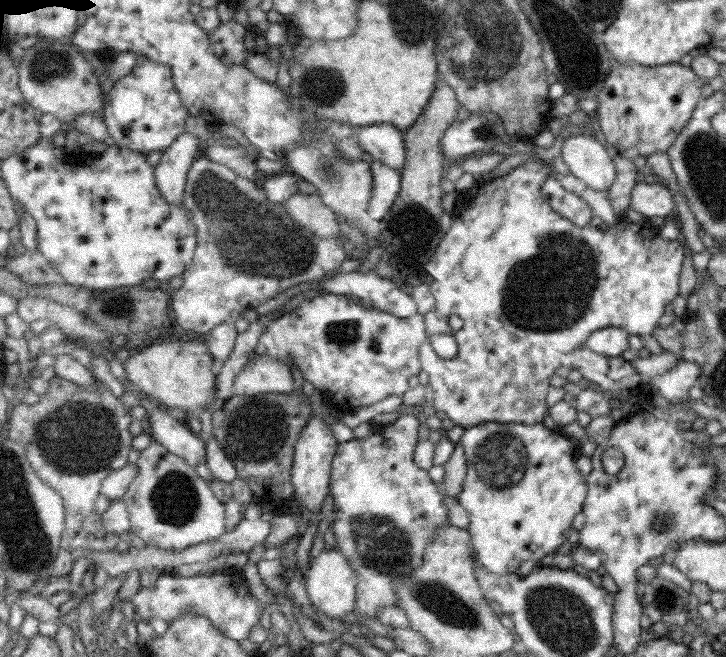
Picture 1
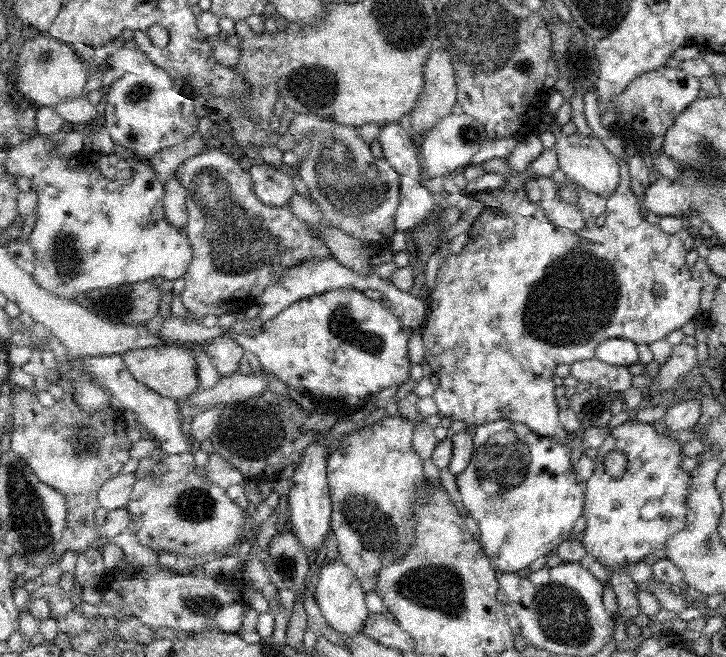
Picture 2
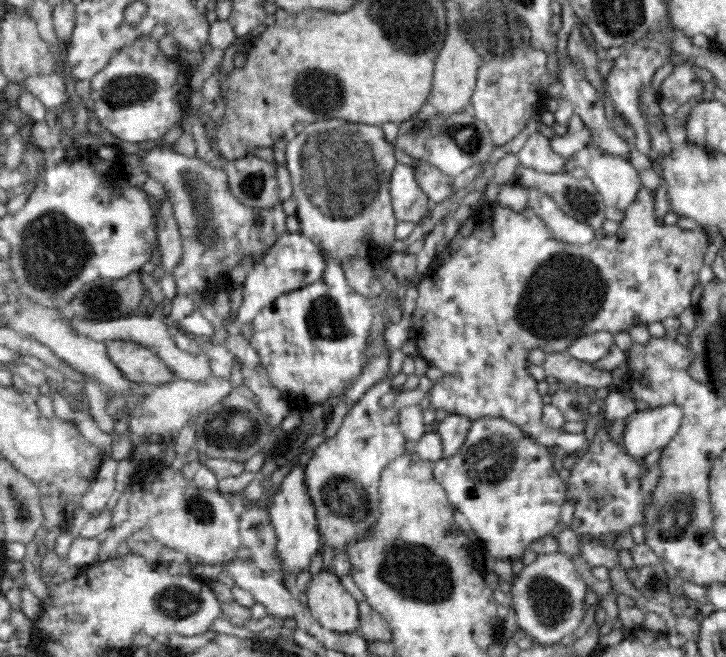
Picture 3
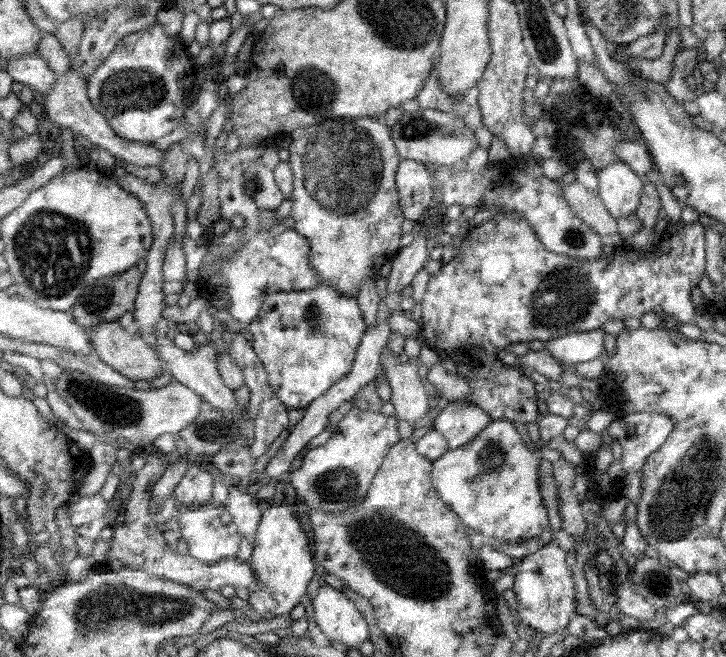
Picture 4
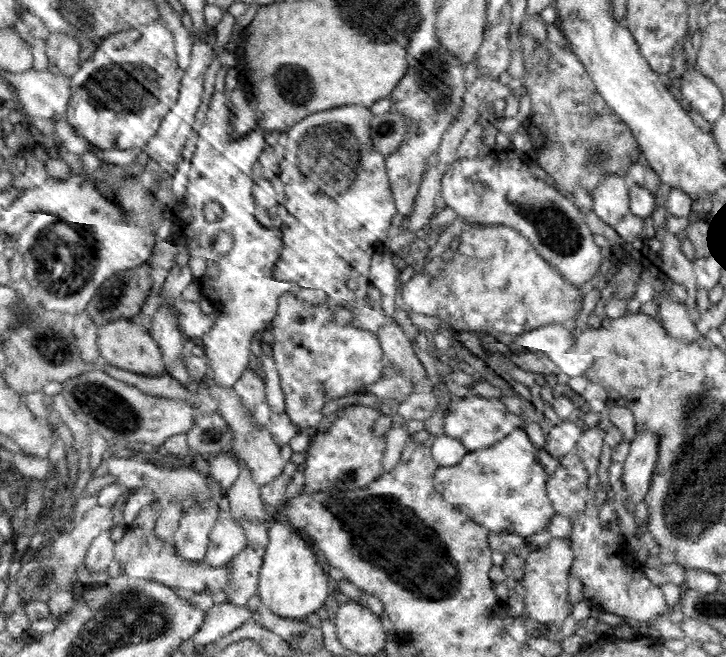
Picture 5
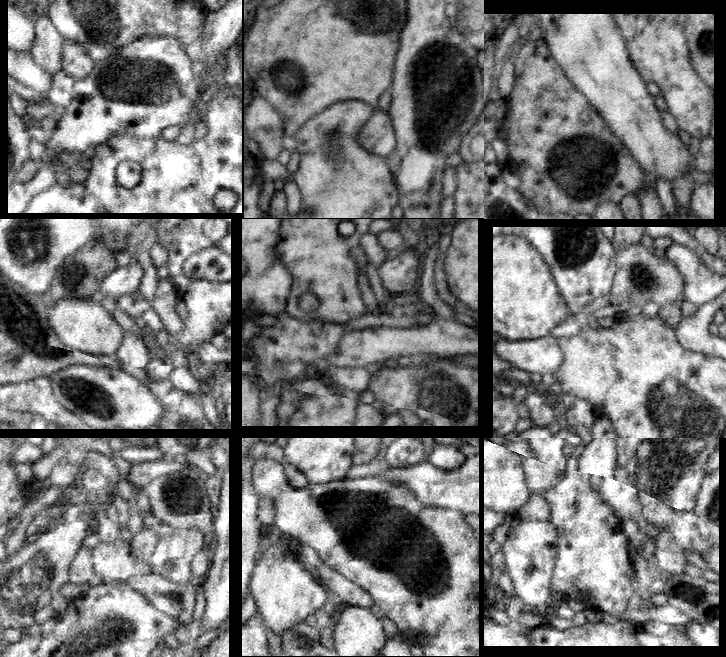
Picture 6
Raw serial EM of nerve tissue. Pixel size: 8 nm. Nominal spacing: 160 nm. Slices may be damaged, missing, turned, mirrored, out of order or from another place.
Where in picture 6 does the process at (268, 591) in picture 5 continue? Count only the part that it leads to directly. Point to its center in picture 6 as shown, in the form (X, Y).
(288, 593)

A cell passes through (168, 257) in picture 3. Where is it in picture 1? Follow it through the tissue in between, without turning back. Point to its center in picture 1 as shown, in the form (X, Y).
(172, 176)

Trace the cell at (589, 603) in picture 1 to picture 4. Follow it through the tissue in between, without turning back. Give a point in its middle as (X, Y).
(544, 593)

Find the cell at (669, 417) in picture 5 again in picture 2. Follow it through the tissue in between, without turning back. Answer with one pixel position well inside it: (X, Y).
(706, 564)

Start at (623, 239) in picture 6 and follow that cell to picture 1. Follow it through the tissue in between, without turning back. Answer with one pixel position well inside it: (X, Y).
(585, 156)

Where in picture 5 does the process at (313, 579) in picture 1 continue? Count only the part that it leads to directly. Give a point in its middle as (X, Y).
(358, 628)

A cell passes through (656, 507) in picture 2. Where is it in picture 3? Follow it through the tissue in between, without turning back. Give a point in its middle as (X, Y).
(604, 486)

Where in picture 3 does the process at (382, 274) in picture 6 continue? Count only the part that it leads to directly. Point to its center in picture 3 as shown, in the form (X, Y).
(504, 287)

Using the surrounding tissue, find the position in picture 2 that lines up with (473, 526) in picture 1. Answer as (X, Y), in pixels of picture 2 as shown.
(477, 525)

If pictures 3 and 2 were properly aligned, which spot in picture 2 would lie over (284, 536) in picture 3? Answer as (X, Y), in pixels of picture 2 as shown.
(296, 541)

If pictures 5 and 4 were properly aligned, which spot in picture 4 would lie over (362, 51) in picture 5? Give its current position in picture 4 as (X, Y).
(376, 54)

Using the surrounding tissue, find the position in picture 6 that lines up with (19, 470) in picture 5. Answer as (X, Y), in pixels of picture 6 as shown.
(3, 470)

